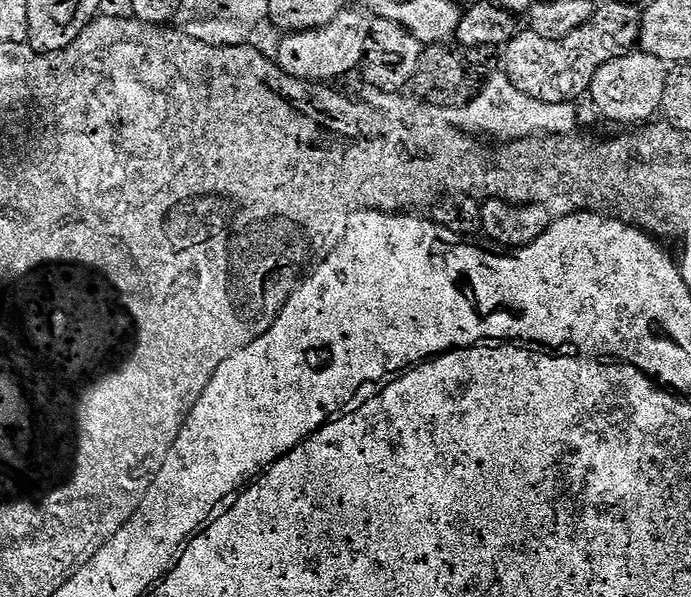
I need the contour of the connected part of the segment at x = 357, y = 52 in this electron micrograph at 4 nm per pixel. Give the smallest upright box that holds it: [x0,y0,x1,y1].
[274,8,372,82]

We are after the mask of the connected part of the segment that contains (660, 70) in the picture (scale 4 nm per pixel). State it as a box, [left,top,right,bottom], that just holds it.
[590,50,668,126]

